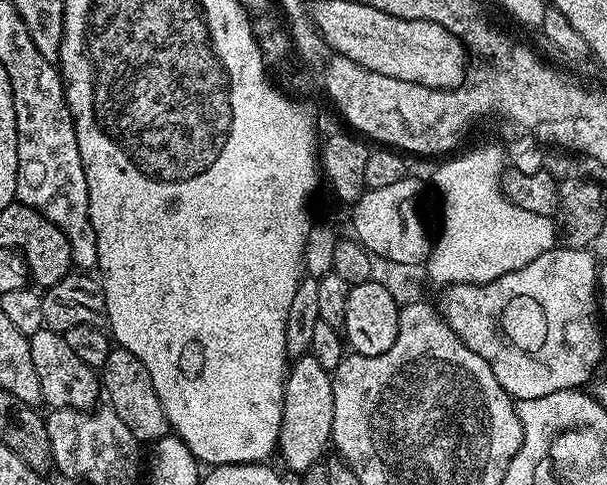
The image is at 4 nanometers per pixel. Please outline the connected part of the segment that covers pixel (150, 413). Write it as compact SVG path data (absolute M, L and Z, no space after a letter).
M120 346L110 347L107 362L99 370L99 379L104 399L108 407L123 420L131 434L140 441L156 442L170 435L169 419L163 410L163 402L159 402L159 394L155 394L155 382L151 382L151 374L135 354Z

